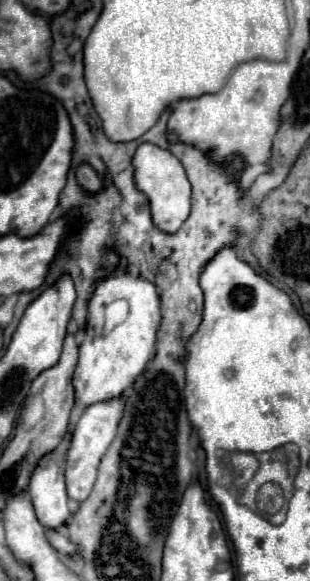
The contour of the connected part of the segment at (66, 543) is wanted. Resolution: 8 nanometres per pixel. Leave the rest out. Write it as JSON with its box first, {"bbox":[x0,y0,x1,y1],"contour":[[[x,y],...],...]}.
{"bbox":[47,529,77,557],"contour":[[[47,529],[47,537],[49,537],[49,543],[51,543],[51,547],[55,547],[63,557],[69,557],[69,555],[73,555],[75,551],[77,551],[77,547],[67,539],[67,535],[65,533],[61,533],[64,531],[63,529]]]}

